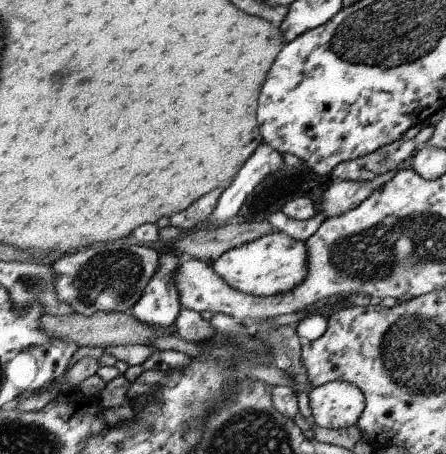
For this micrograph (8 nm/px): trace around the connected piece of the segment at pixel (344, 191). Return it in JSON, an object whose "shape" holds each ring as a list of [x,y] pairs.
{"shape":[[[415,151],[400,164],[397,164],[393,171],[385,172],[385,174],[376,175],[373,179],[367,181],[338,181],[333,180],[329,188],[325,190],[319,197],[318,211],[325,216],[325,219],[331,216],[339,216],[347,210],[356,208],[367,196],[373,194],[373,190],[381,188],[387,180],[391,180],[397,172],[411,168],[411,158]]]}

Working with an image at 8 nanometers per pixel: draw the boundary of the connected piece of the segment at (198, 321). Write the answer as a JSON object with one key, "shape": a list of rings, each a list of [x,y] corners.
{"shape":[[[180,307],[179,313],[173,322],[173,331],[184,341],[194,344],[209,342],[216,332],[209,321],[203,321],[200,314],[193,310]]]}

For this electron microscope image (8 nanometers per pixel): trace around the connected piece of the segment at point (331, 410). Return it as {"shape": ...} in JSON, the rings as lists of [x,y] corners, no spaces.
{"shape":[[[331,381],[311,388],[308,397],[310,422],[327,429],[354,426],[364,408],[359,388],[344,381]]]}

